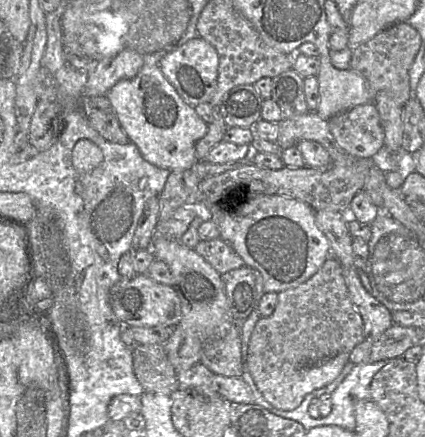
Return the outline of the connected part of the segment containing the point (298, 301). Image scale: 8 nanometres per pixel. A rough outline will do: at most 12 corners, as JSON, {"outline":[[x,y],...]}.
{"outline":[[329,256],[258,320],[245,370],[293,410],[300,371],[363,340]]}

